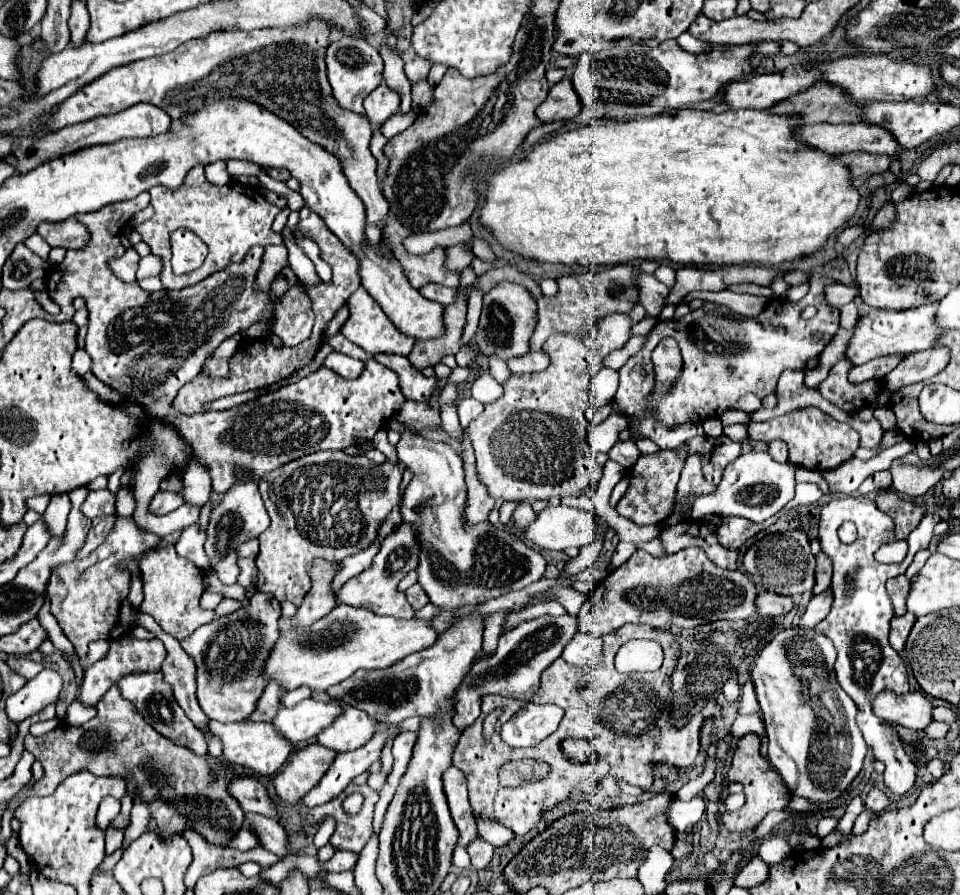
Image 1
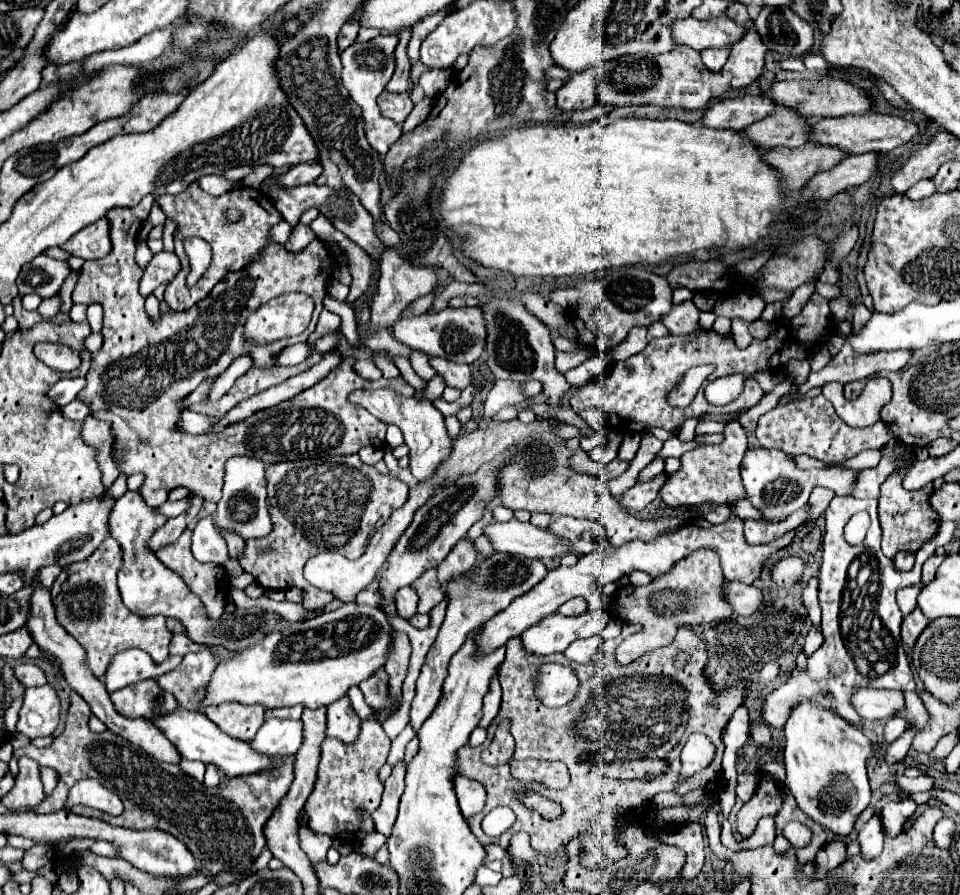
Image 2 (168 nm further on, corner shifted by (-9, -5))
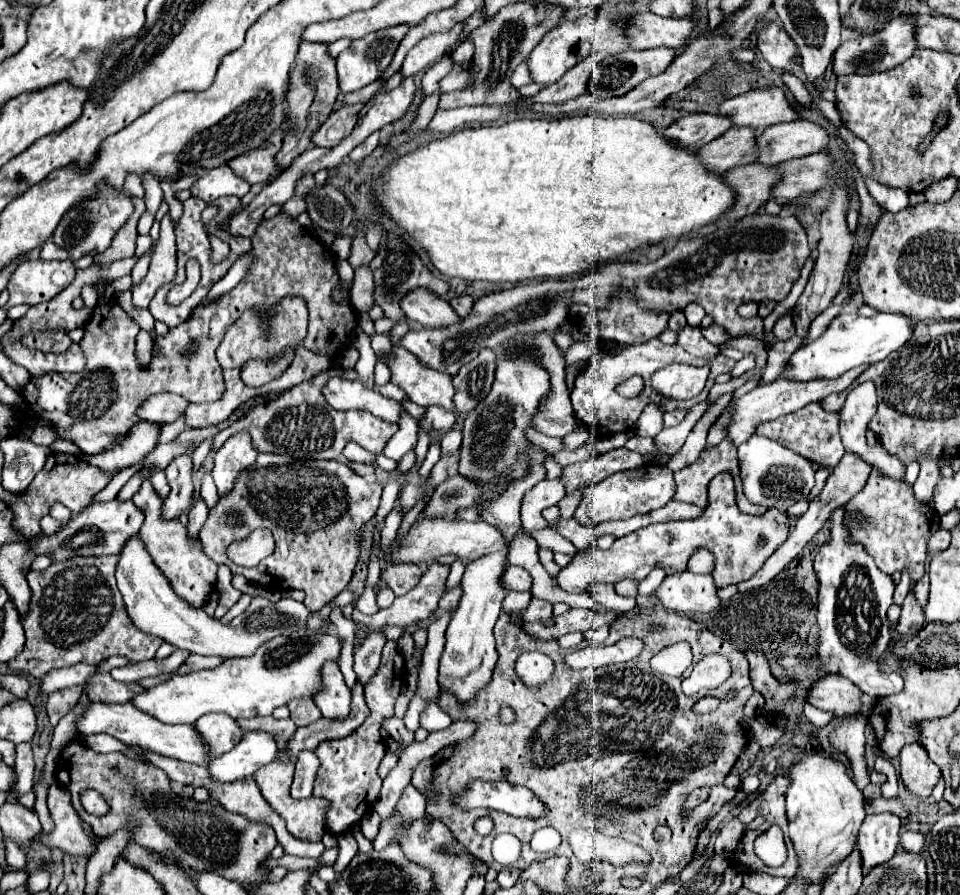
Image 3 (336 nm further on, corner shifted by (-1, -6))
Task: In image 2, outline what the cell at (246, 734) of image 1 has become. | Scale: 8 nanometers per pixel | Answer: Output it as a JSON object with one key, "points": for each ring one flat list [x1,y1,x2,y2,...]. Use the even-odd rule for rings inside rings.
{"points":[[177,707,175,713,159,717,151,723,163,731,163,735,181,751,183,757,203,761,205,765,213,763,225,775,249,775,255,771,267,771,267,767,273,767,273,763,275,763,273,759,267,759,267,755,259,755,259,751,251,751,251,741,241,743,237,739,231,739,213,721,209,721,203,713,195,713,195,711]]}

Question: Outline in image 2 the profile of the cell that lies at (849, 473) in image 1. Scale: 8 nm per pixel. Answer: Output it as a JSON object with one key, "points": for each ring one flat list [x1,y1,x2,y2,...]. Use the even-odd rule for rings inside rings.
{"points":[[753,447,747,451,741,463,741,479,747,493,747,499,755,509,761,511,765,523,779,523,785,521,791,513,801,509,813,487,829,487,839,497,849,497,855,489,855,479,859,479,859,471,847,467,827,467,823,469,809,469,803,471,795,465,791,455,785,455,779,449,763,449]]}

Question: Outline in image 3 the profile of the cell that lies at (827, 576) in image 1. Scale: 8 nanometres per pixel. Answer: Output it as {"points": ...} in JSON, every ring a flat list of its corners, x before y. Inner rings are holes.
{"points":[[747,649,744,654,749,662,749,675,753,689,761,692,765,699,761,714,781,712,786,703,795,696,798,687,794,683,780,684,773,677,769,662,762,651]]}

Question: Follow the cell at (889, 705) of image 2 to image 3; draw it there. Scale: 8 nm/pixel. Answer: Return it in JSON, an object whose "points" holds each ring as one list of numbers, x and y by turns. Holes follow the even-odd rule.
{"points":[[823,676,811,684,807,702,819,710,835,712,835,718,845,718,857,714,861,708,859,688,843,676]]}

